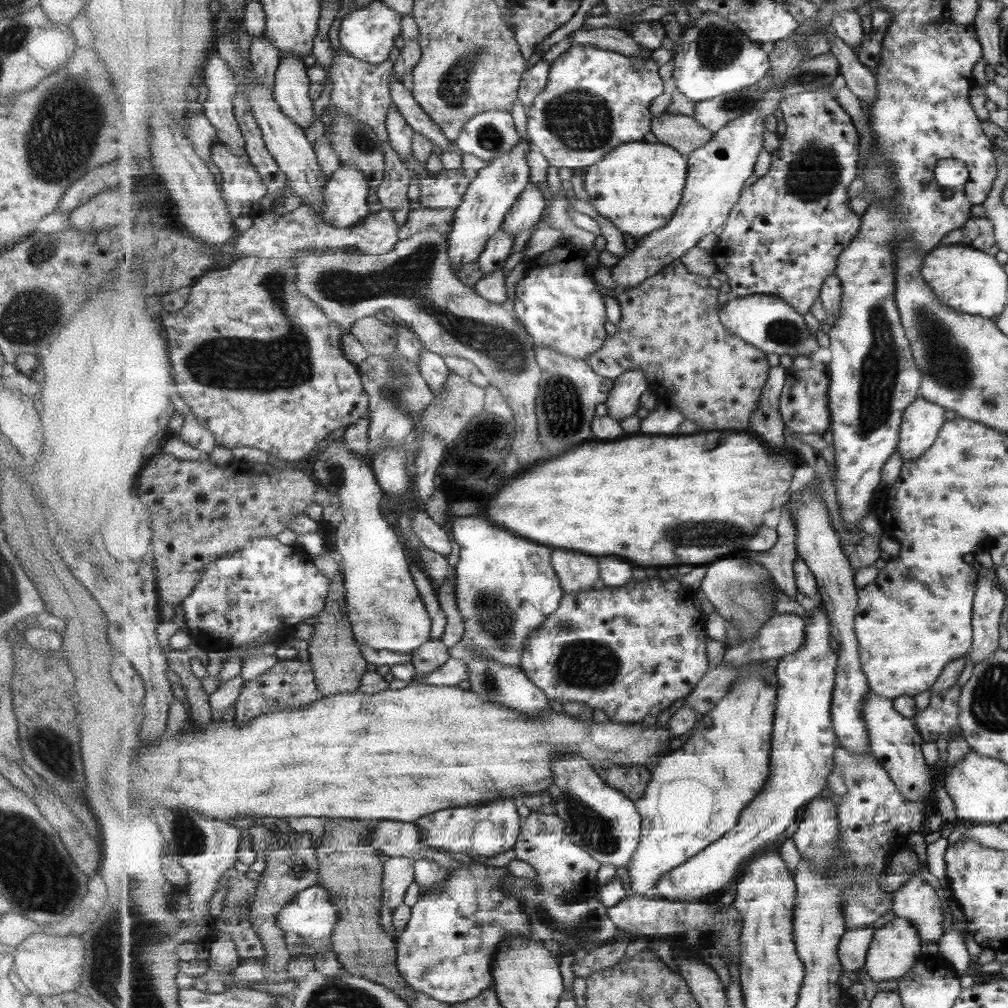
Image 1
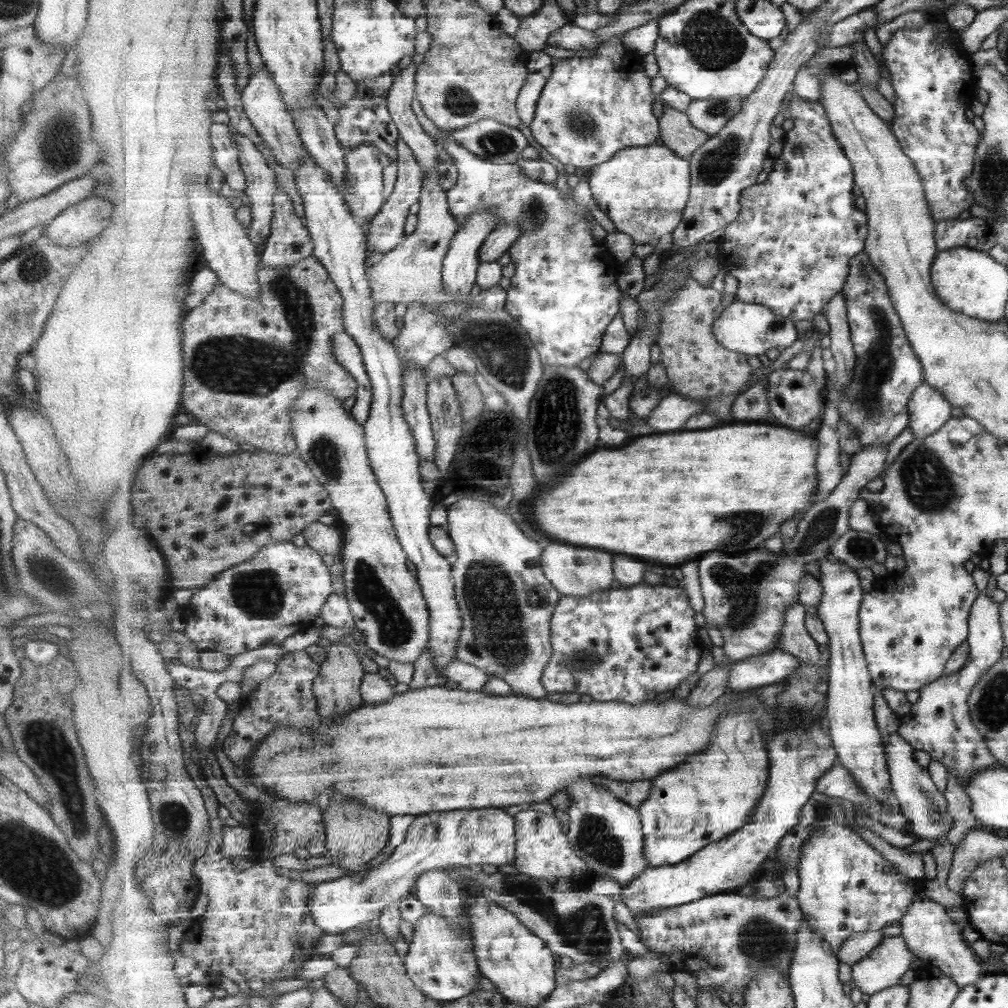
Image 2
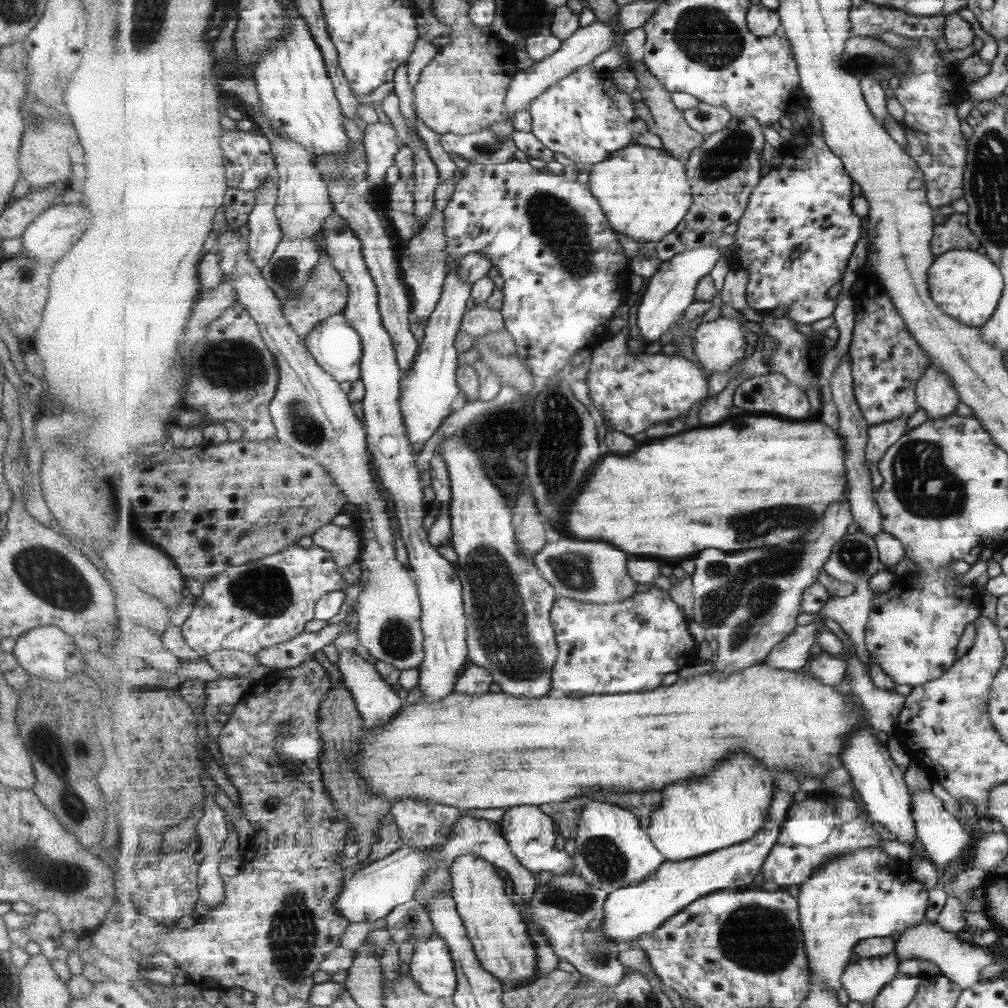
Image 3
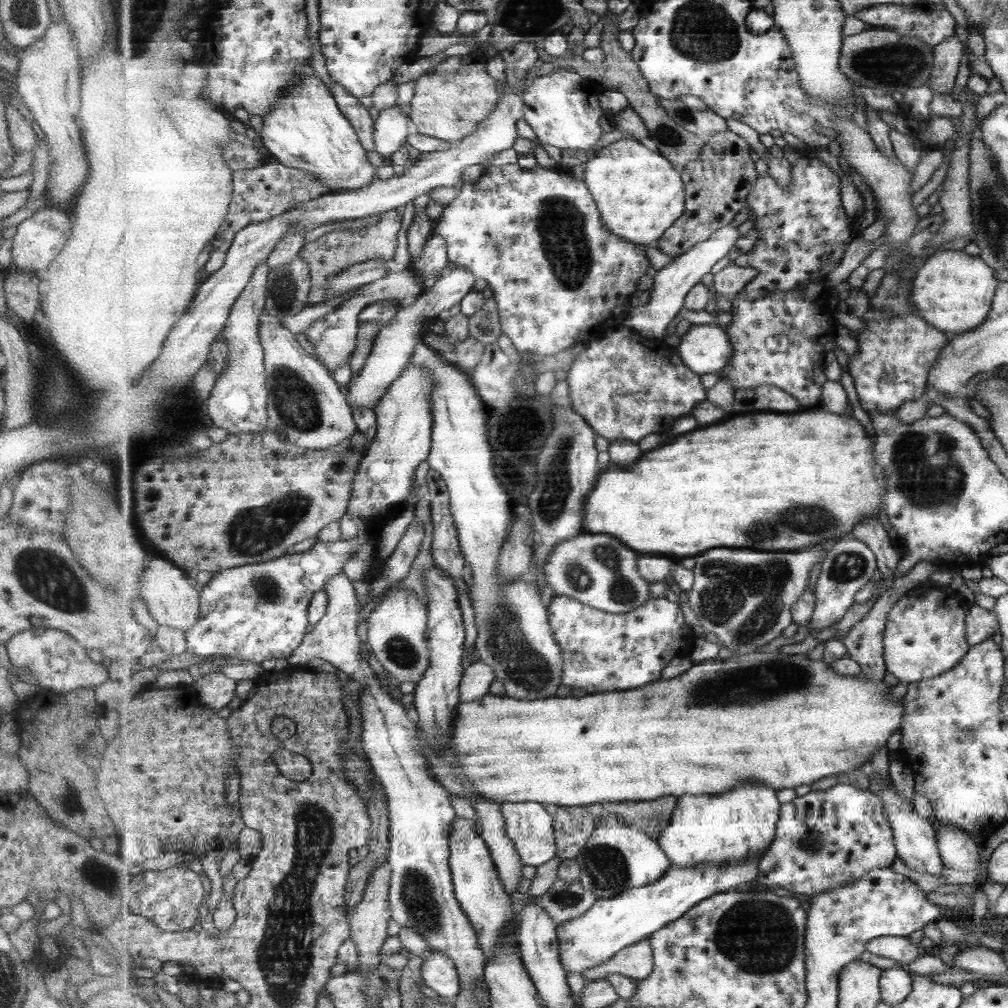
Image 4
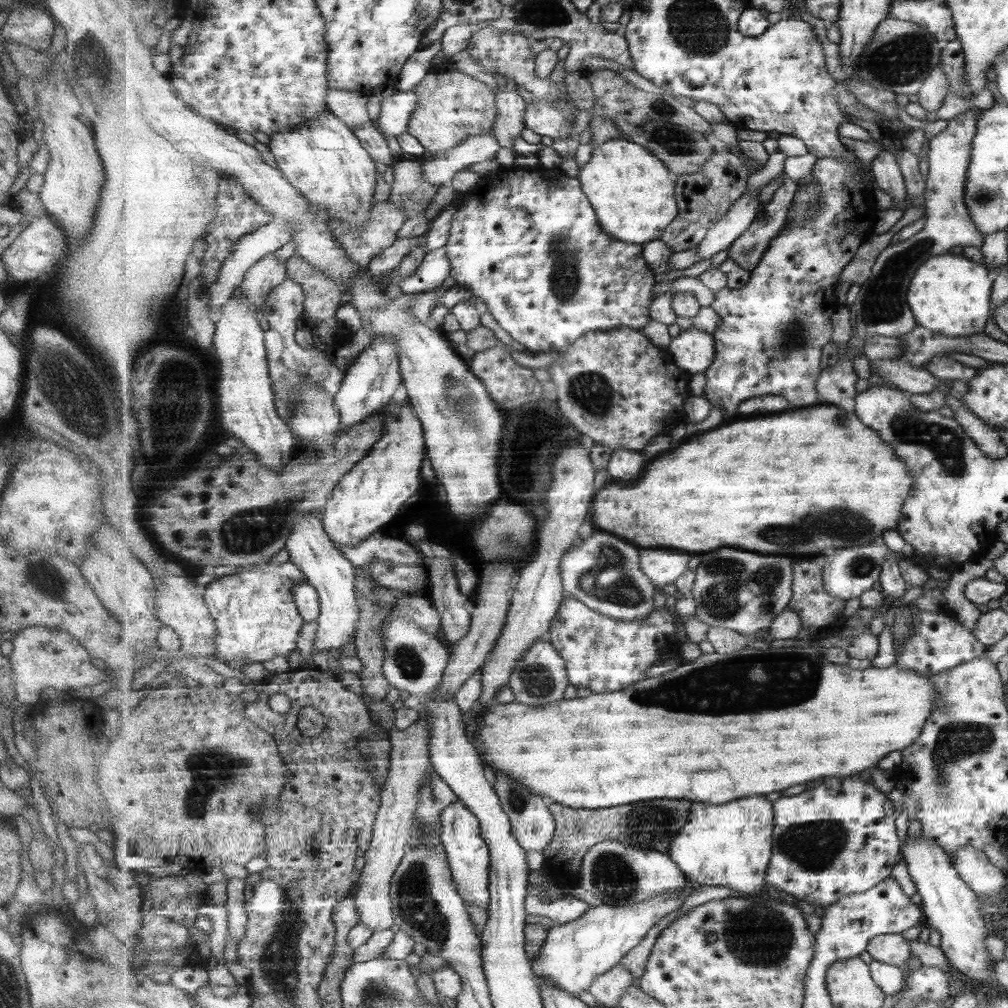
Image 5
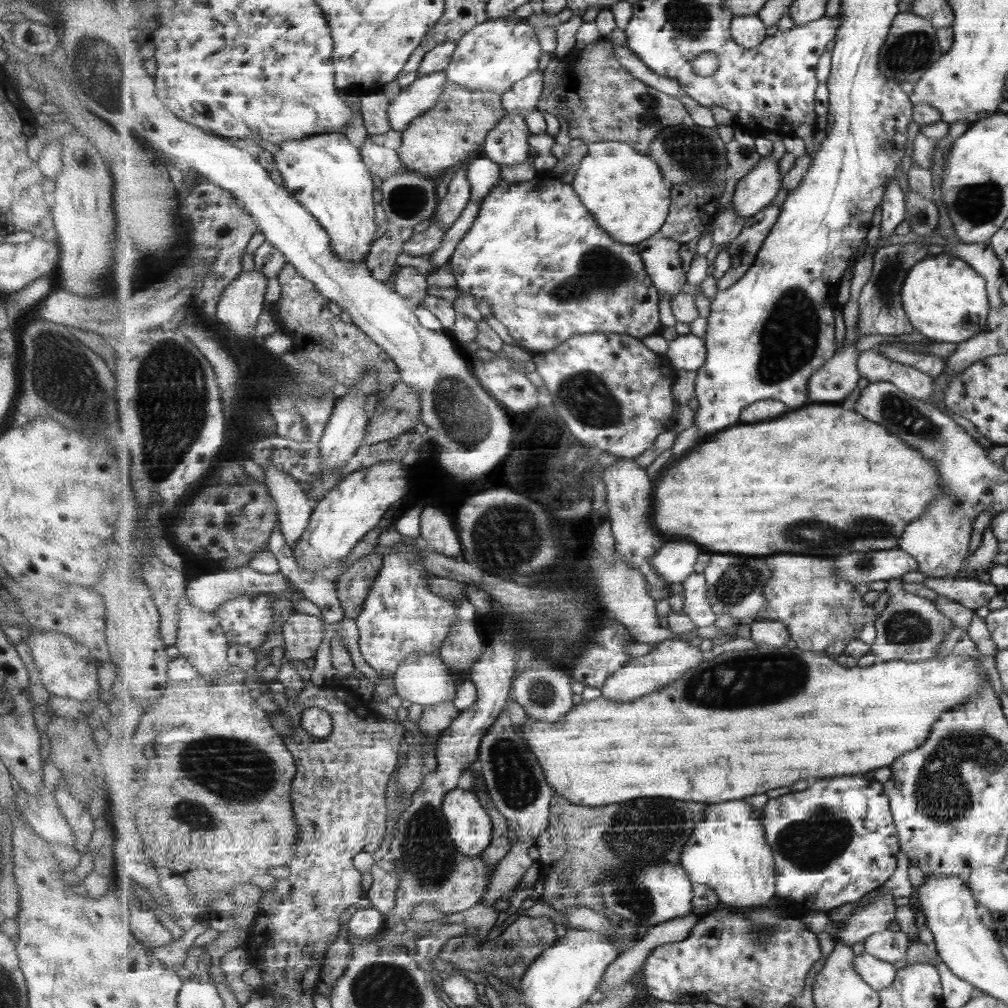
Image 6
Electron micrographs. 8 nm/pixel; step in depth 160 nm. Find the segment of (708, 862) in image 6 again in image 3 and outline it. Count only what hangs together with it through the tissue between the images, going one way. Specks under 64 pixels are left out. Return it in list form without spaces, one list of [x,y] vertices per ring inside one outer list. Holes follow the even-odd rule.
[[[733,756],[717,766],[713,776],[673,784],[665,790],[664,803],[652,816],[648,833],[653,844],[666,856],[667,860],[679,862],[687,859],[697,859],[699,856],[709,855],[718,850],[743,844],[756,838],[765,824],[768,823],[775,795],[775,780],[771,772],[761,766],[753,756]]]

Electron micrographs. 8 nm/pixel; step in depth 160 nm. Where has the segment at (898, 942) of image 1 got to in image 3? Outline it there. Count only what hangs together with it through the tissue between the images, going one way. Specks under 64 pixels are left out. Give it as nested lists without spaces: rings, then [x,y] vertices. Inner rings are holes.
[[[897,952],[873,959],[860,958],[855,964],[850,964],[842,977],[842,986],[849,999],[860,1003],[873,1004],[887,984],[895,980],[899,973],[901,960]]]

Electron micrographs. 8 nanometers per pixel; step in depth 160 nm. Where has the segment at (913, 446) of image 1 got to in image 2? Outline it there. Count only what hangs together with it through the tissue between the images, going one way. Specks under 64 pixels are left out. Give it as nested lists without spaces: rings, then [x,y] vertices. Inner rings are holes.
[[[927,383],[921,384],[913,393],[908,404],[910,412],[910,426],[915,439],[939,430],[940,426],[951,419],[949,411],[952,405],[937,389]]]

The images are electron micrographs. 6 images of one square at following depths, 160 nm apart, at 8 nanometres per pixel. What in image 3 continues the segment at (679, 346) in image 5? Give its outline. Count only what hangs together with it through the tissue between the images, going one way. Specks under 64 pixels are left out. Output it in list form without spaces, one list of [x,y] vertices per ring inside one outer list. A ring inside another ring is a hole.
[[[718,317],[701,322],[694,338],[696,358],[707,370],[725,372],[745,358],[746,320]]]

